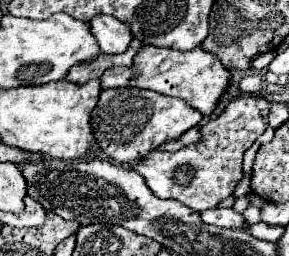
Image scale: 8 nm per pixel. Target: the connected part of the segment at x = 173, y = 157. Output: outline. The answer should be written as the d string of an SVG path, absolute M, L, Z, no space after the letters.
M240 92L226 102L226 108L212 116L200 128L200 142L194 142L178 152L150 152L144 160L132 168L146 180L148 188L158 198L174 198L196 212L216 208L220 200L231 196L243 178L242 159L244 152L266 130L266 118L260 114L272 103L256 96Z

